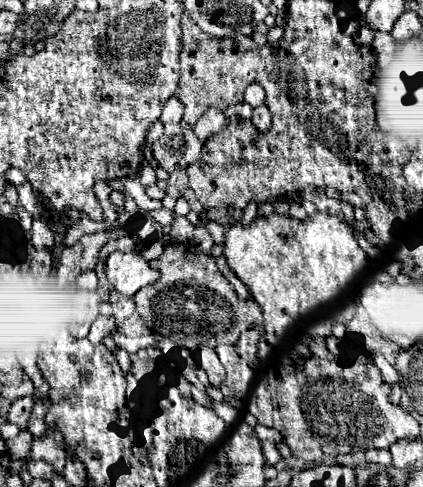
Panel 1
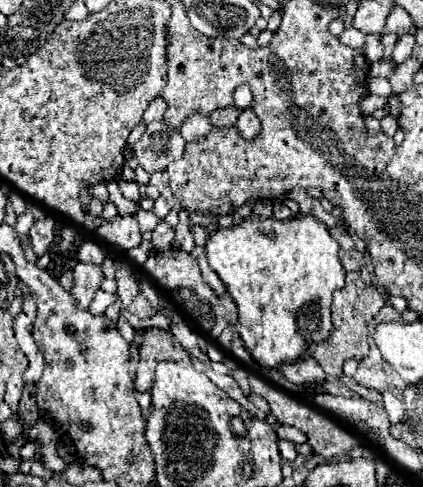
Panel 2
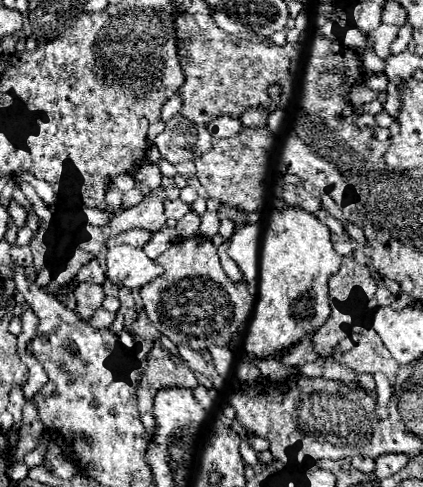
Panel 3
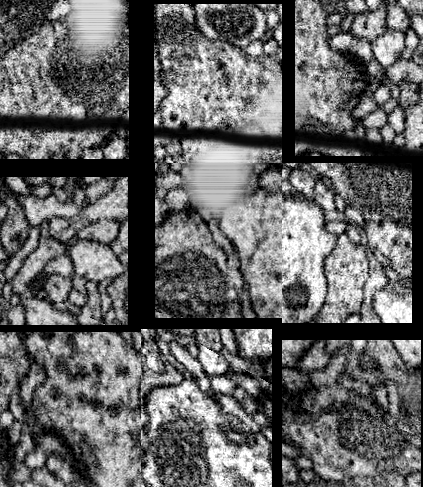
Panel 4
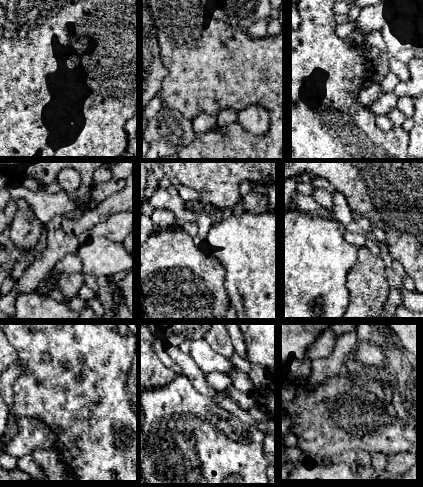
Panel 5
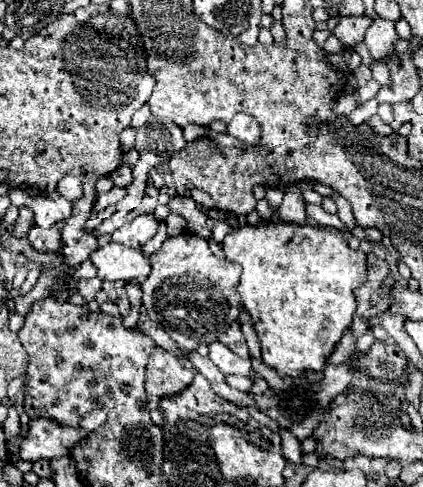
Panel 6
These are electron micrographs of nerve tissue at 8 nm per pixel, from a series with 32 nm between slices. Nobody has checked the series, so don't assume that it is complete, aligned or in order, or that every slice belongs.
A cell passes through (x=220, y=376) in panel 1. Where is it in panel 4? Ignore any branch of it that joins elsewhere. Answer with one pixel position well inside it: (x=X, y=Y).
(x=216, y=364)

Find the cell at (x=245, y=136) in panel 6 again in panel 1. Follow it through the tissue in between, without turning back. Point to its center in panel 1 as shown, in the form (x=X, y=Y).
(x=262, y=119)

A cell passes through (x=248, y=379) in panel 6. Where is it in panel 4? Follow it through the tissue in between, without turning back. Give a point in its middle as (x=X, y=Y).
(x=224, y=385)

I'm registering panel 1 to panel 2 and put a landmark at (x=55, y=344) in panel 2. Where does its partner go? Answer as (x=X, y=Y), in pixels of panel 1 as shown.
(x=58, y=371)

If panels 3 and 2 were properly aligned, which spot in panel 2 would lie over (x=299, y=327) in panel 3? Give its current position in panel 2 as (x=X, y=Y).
(x=306, y=343)

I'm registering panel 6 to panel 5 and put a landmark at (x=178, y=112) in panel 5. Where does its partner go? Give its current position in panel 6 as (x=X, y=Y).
(x=168, y=119)

